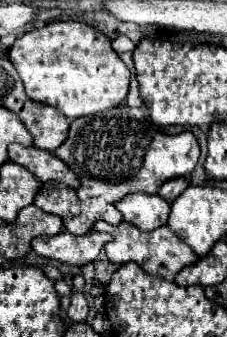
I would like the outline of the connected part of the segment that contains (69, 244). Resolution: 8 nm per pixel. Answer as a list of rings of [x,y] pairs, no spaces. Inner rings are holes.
[[[62,231],[54,237],[48,235],[36,237],[32,241],[32,249],[42,257],[82,267],[86,263],[92,263],[108,241],[112,241],[112,235],[108,233],[90,231],[86,235],[72,235],[68,231]]]

